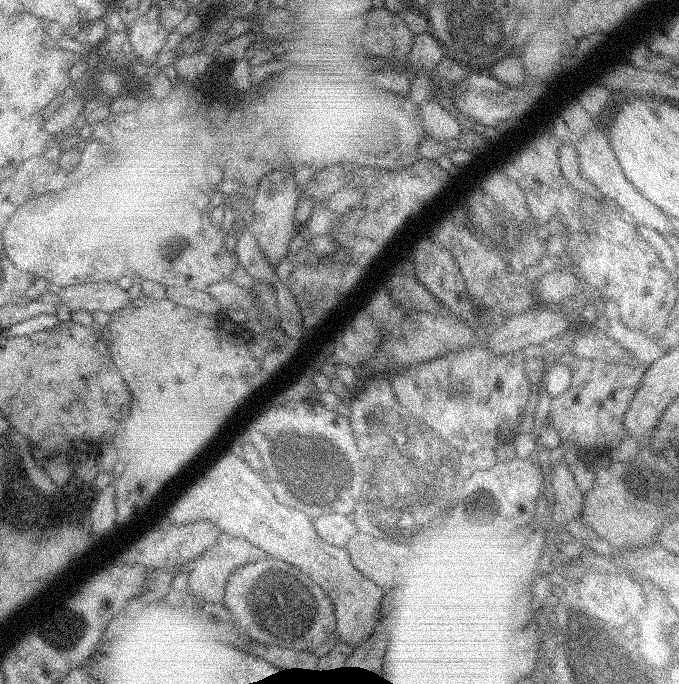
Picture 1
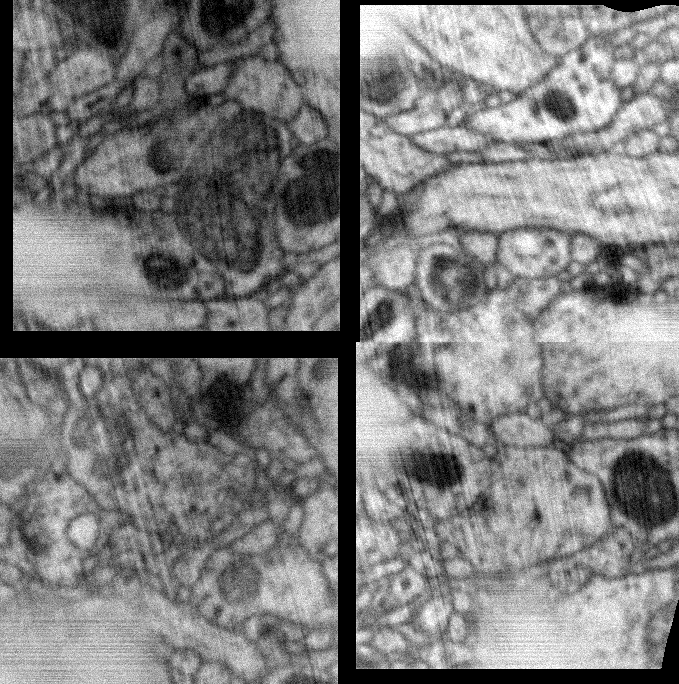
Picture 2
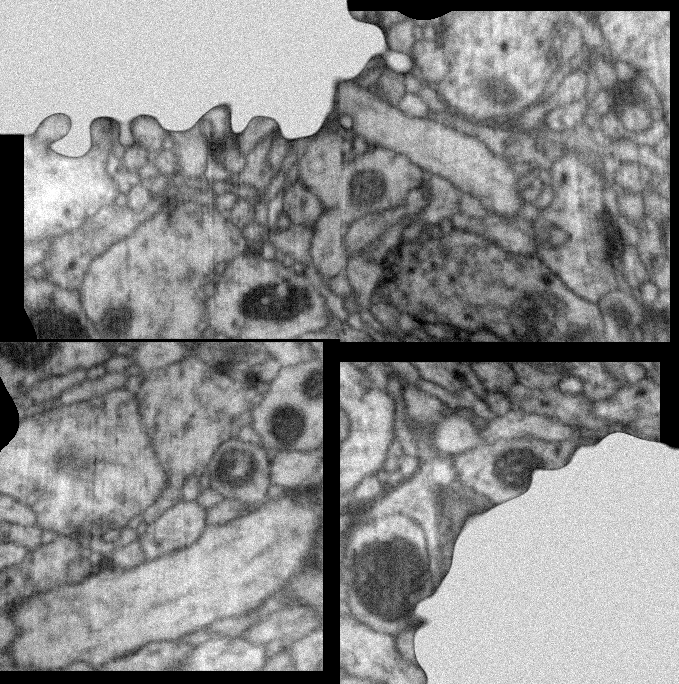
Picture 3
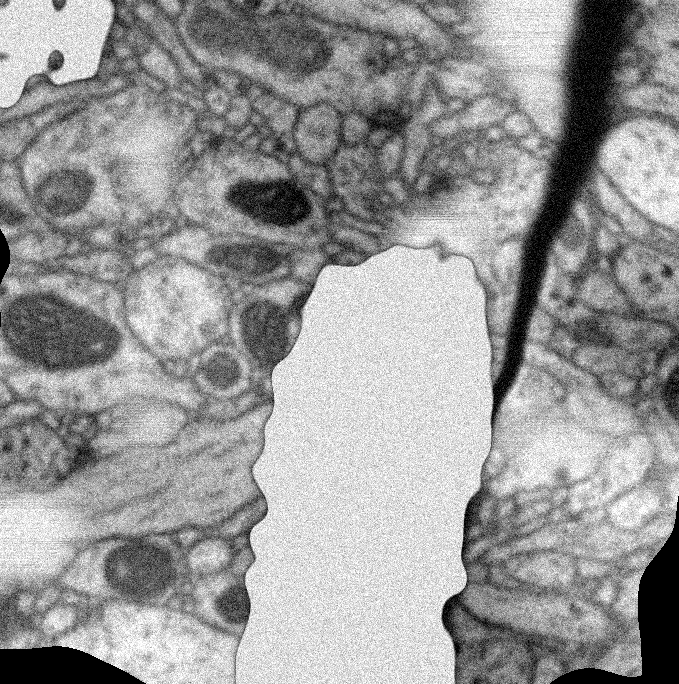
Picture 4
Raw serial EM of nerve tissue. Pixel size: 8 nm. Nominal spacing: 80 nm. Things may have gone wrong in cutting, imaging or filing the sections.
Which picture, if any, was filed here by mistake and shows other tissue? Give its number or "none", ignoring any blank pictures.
none

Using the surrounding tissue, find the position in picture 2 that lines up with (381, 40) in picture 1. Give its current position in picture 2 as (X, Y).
(220, 668)

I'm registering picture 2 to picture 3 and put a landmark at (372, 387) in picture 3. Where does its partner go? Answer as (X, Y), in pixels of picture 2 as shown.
(268, 393)

